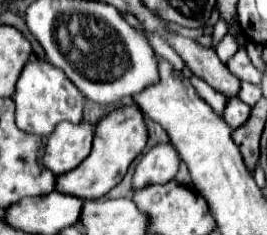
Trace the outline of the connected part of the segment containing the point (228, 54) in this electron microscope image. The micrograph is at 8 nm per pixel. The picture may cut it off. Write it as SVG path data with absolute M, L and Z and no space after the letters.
M235 19L235 23L231 25L231 29L229 29L229 33L225 35L225 39L217 45L217 49L215 49L215 53L219 55L219 59L223 61L223 63L227 63L231 57L233 57L233 53L239 49L237 47L237 35L241 33L241 27L239 25L238 19Z

